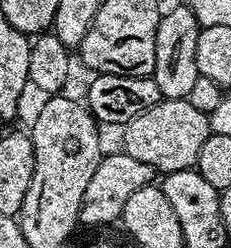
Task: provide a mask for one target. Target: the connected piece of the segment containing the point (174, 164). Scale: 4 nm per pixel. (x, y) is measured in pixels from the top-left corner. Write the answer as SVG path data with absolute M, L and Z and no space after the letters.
M162 99L151 110L139 114L130 124L124 125L125 144L123 150L139 162L147 162L154 173L196 169L197 159L210 134L209 117L203 110L195 110L189 99Z

